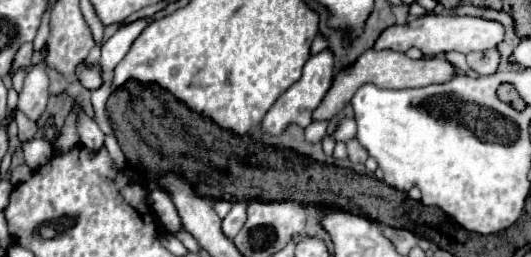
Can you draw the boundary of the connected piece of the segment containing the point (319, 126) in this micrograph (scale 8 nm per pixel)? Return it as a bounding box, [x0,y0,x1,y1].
[305,121,330,143]

